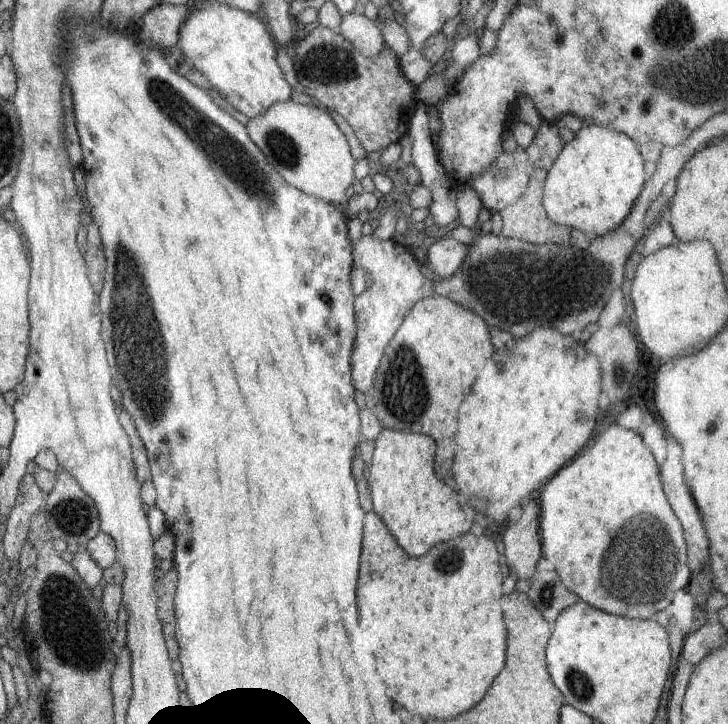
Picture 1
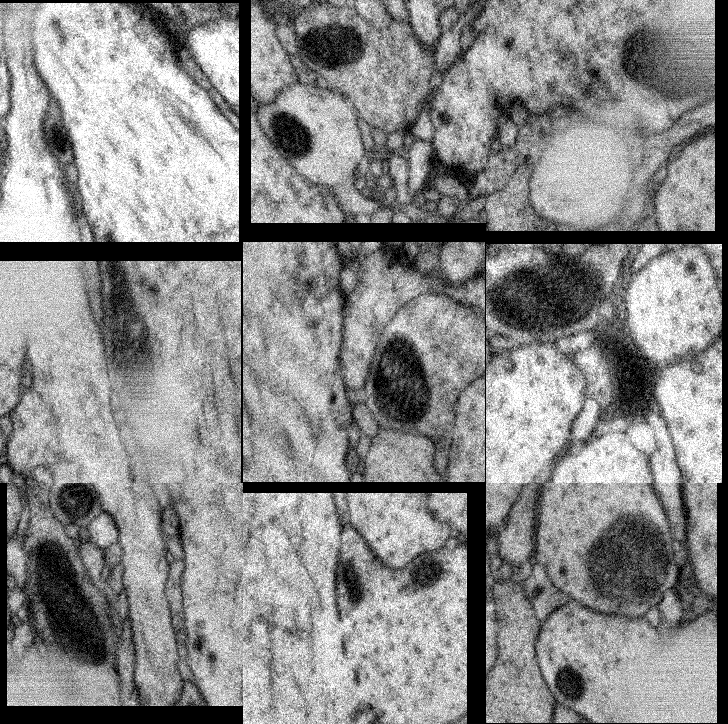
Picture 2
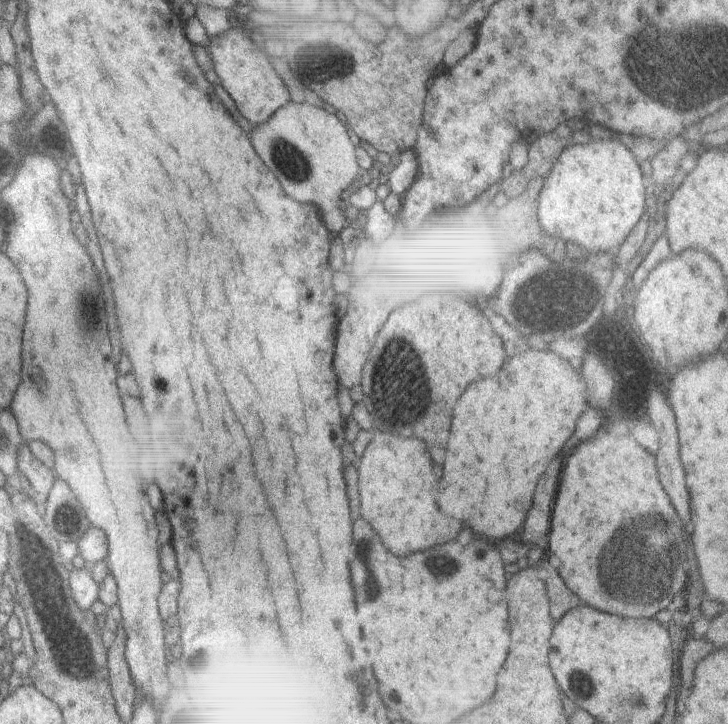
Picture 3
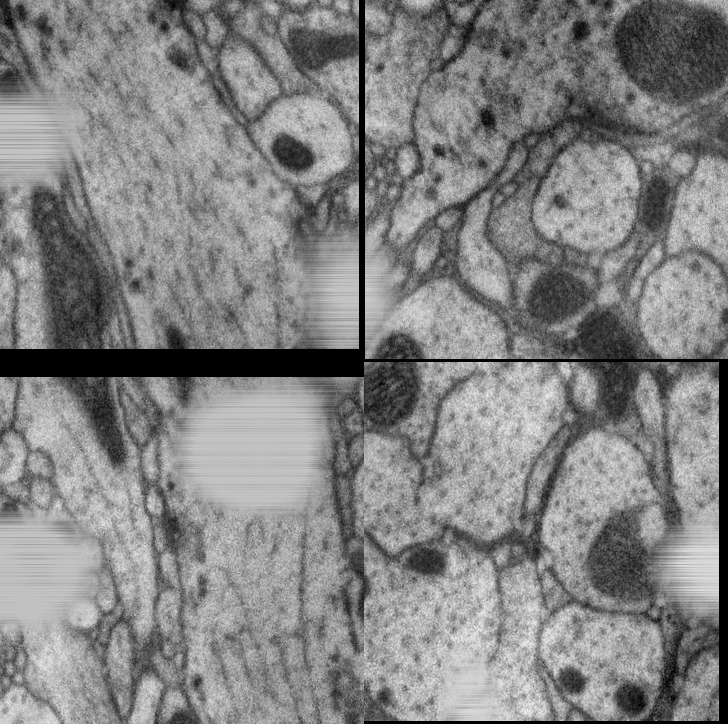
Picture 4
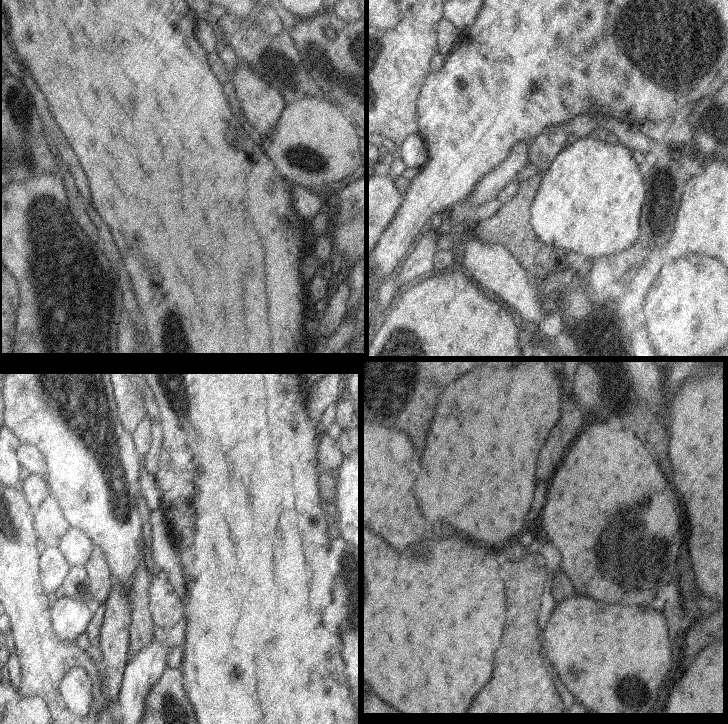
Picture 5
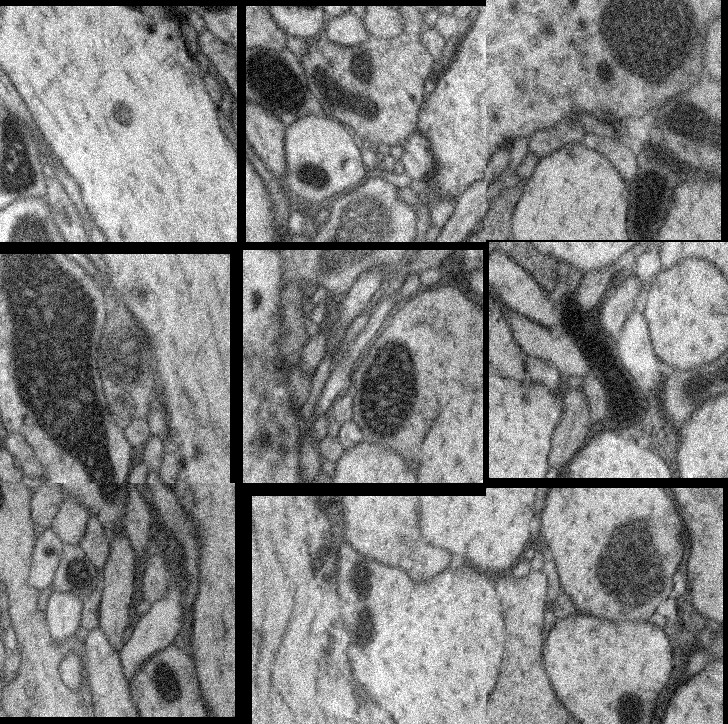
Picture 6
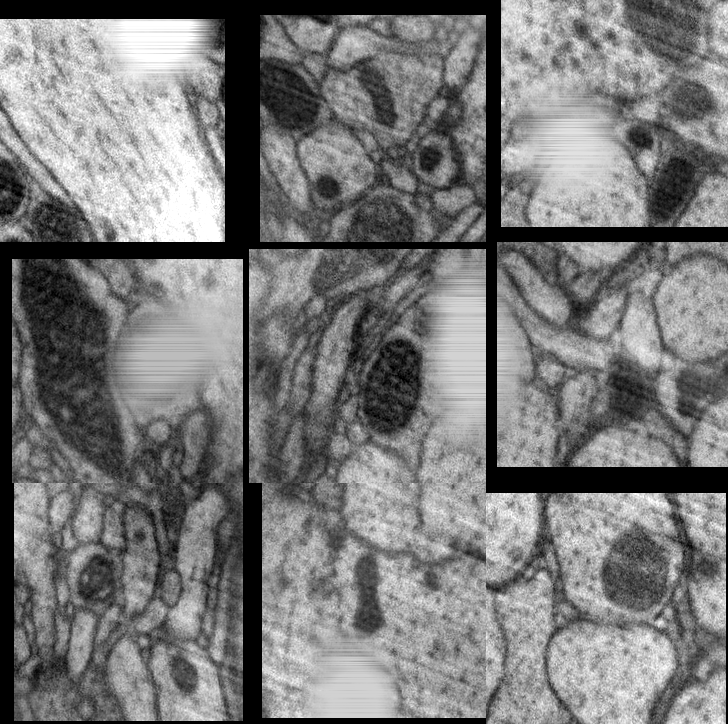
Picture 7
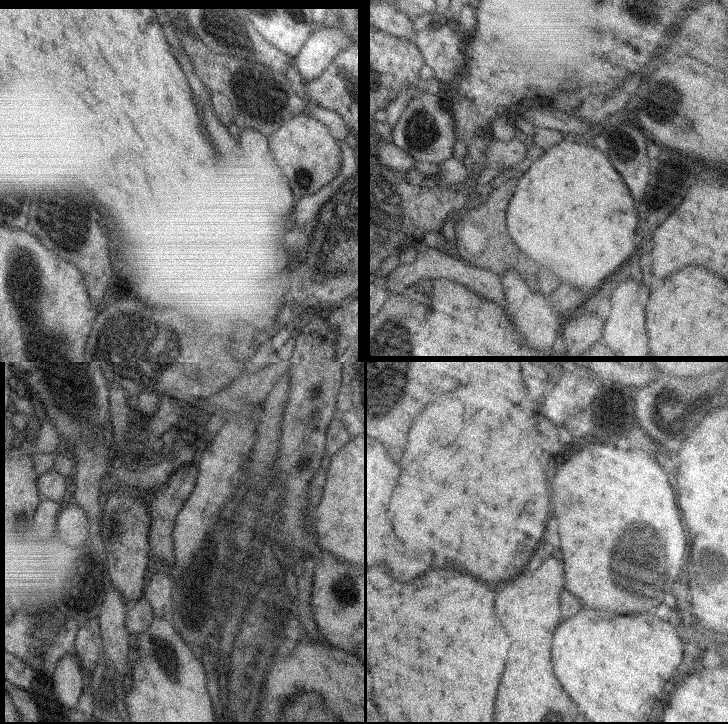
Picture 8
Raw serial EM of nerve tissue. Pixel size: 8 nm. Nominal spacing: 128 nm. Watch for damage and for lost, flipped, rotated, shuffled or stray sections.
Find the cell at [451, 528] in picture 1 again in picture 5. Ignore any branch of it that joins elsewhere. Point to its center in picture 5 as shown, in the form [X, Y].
[376, 466]

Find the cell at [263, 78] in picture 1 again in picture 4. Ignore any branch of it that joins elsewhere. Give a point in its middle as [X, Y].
[252, 85]

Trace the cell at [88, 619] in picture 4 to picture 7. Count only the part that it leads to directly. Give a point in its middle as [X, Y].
[78, 658]

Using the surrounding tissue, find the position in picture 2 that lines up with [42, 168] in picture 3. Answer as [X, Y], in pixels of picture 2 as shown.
[38, 171]

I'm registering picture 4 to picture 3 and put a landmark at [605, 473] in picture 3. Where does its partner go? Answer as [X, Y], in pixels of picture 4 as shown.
[596, 469]

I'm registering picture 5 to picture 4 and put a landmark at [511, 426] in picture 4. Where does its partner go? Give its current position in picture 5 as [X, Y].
[515, 418]

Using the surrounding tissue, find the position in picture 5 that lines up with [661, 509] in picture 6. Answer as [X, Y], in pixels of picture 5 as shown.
[661, 492]

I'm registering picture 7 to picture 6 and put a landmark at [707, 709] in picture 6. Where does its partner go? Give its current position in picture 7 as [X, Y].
[709, 714]

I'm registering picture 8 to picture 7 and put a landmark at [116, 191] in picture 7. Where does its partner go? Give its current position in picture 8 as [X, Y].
[127, 182]

